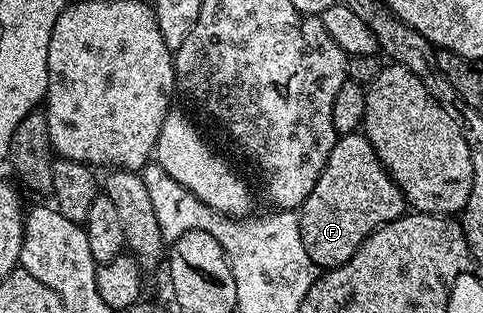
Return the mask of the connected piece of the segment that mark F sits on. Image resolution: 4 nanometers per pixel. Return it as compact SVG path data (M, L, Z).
M364 133L343 134L338 137L335 148L331 148L331 156L327 156L327 164L315 180L315 188L311 188L311 196L299 208L301 215L301 235L303 248L307 248L307 256L318 268L342 266L365 241L388 222L406 213L407 203L401 194L401 189L393 183L392 176L386 172L385 166L379 160L375 148L366 140Z

